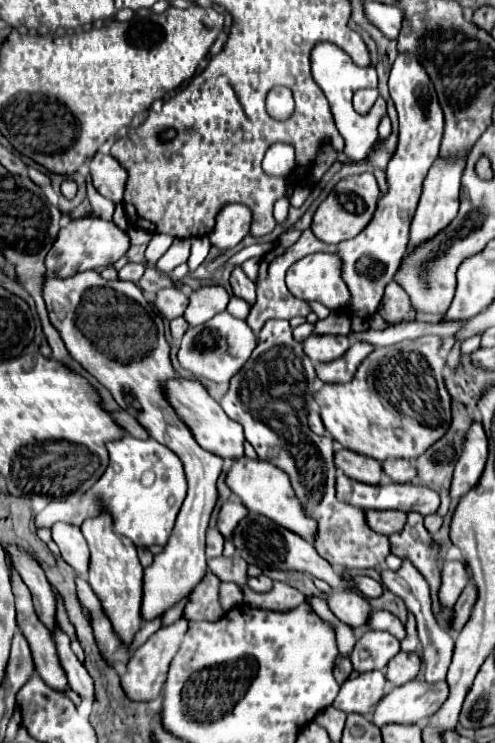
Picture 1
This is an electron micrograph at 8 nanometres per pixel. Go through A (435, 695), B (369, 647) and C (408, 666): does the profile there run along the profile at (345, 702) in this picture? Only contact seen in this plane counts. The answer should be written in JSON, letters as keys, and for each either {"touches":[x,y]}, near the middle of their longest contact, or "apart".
{"A":{"touches":[378,701]},"B":{"touches":[372,670]},"C":{"touches":[385,679]}}

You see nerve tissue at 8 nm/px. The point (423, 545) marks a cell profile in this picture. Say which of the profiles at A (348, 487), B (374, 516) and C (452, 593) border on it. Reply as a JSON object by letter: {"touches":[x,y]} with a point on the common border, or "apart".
{"A":{"touches":[416,511]},"B":{"touches":[402,528]},"C":{"touches":[437,595]}}

